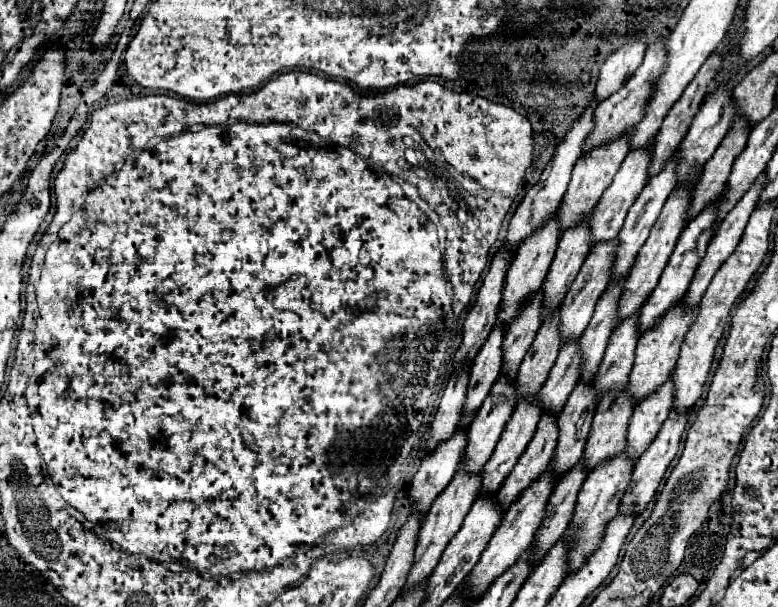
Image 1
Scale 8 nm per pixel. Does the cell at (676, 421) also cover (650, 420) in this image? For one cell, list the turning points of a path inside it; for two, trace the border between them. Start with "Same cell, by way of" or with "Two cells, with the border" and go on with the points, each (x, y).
Two cells, with the border (637, 460), (642, 457), (649, 444), (658, 436), (659, 428), (662, 428), (663, 422), (667, 419), (672, 408)

